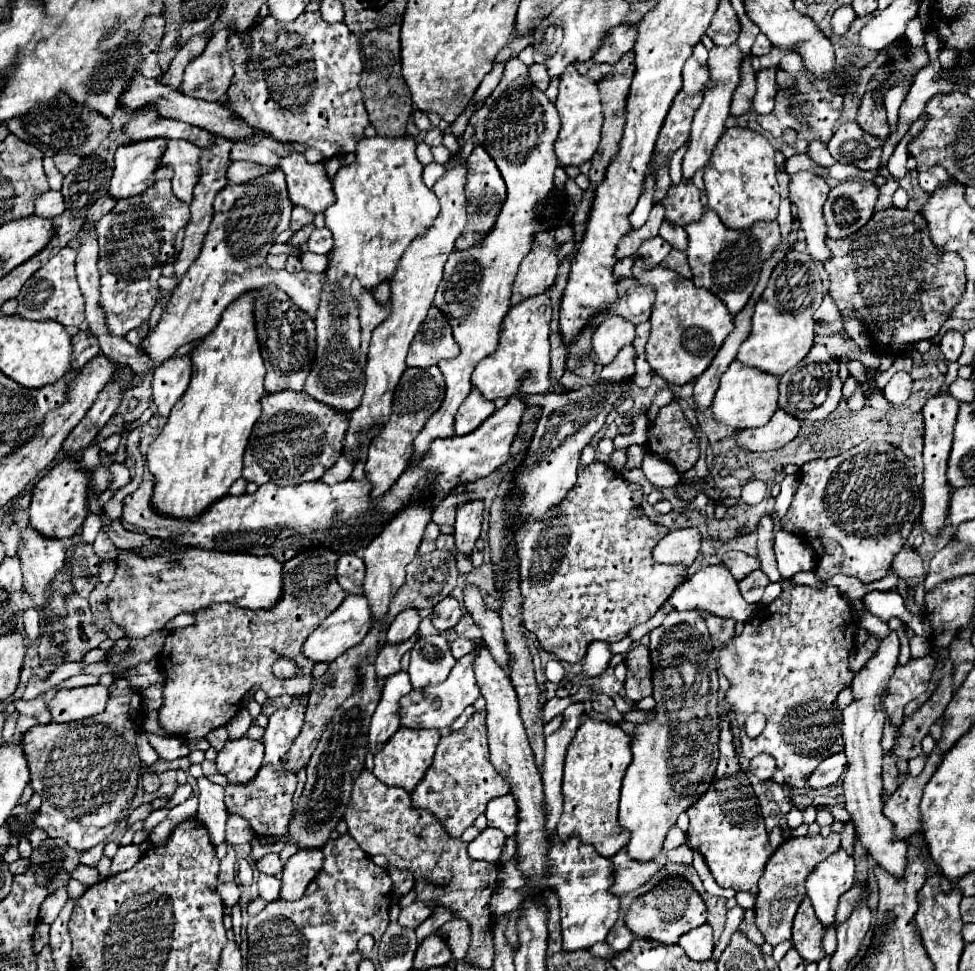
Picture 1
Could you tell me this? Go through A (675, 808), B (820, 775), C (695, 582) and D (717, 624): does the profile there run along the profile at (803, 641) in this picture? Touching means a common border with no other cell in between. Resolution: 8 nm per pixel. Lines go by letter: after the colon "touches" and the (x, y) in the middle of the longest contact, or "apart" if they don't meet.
A: touches (717, 661)
B: touches (820, 761)
C: touches (752, 615)
D: touches (725, 644)

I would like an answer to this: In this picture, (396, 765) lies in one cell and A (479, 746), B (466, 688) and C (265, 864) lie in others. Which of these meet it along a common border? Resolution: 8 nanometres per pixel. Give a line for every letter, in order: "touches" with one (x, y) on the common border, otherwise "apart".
A: touches (430, 765)
B: touches (419, 728)
C: apart

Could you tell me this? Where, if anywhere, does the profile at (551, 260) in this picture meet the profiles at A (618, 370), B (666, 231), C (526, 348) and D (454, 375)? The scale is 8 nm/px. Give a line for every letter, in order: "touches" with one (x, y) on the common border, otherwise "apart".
A: apart
B: apart
C: touches (528, 298)
D: touches (515, 276)

